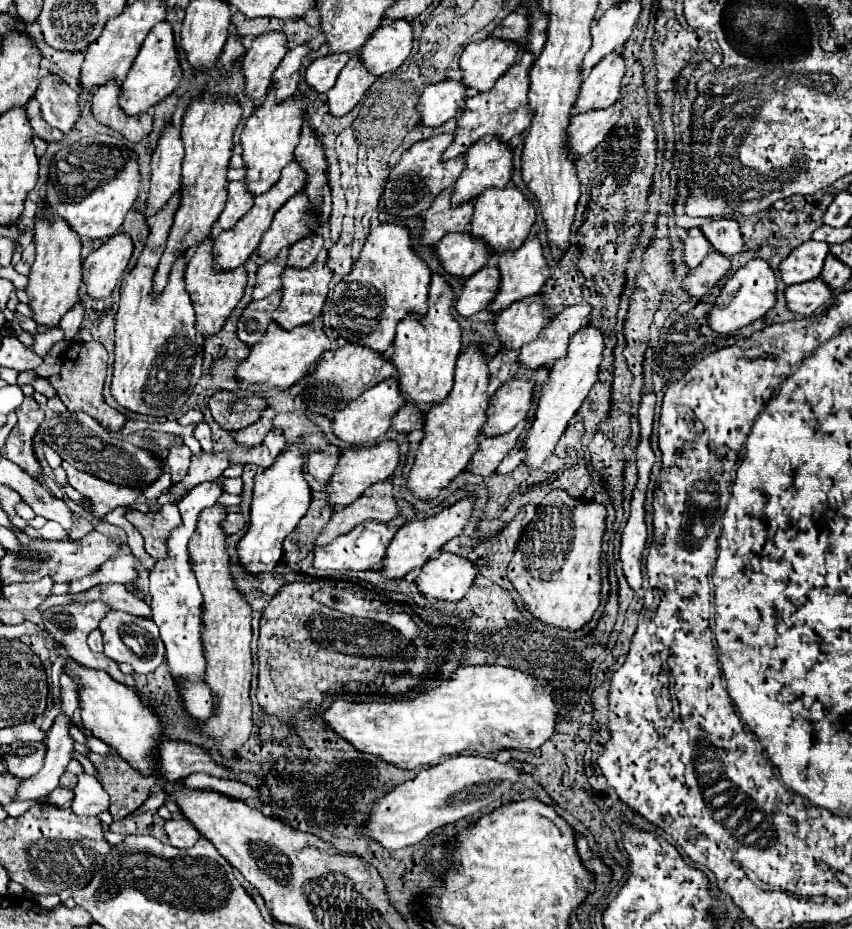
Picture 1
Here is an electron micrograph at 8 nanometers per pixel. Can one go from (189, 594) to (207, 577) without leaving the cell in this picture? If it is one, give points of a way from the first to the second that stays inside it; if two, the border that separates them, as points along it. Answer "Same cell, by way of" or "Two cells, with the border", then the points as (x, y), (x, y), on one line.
Two cells, with the border (205, 672), (206, 663), (201, 641), (203, 596), (194, 572), (192, 572), (192, 564), (189, 561), (188, 542), (196, 531), (200, 512), (217, 504)

